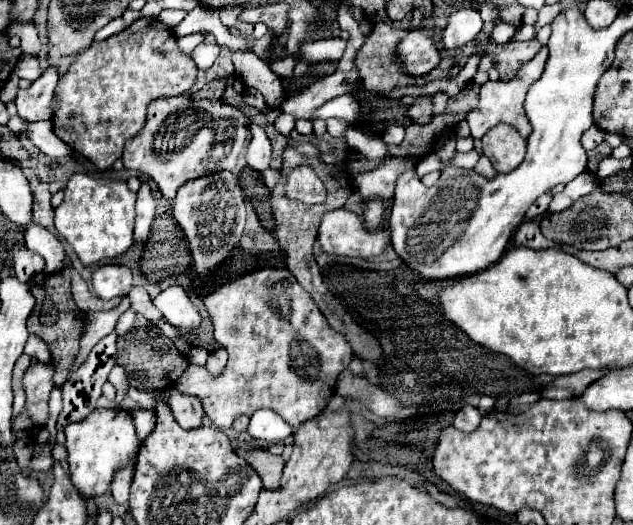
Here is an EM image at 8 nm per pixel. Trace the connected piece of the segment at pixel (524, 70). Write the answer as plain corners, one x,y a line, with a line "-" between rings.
547,47
543,51
539,51
539,55
535,55
535,59
531,59
527,65
521,68
521,71
515,75
515,79
511,81
487,81
483,87
481,87
481,99
479,99
479,109
473,109
471,113
467,113
467,123
471,127
471,137
473,139
481,139
485,135
485,131
489,131
491,127
495,127
497,123
509,123
513,125
523,137
527,137
531,133
531,125
525,117
525,111
523,111
523,101
525,101
525,95
529,90
529,85
541,77
545,67
545,61
547,61

